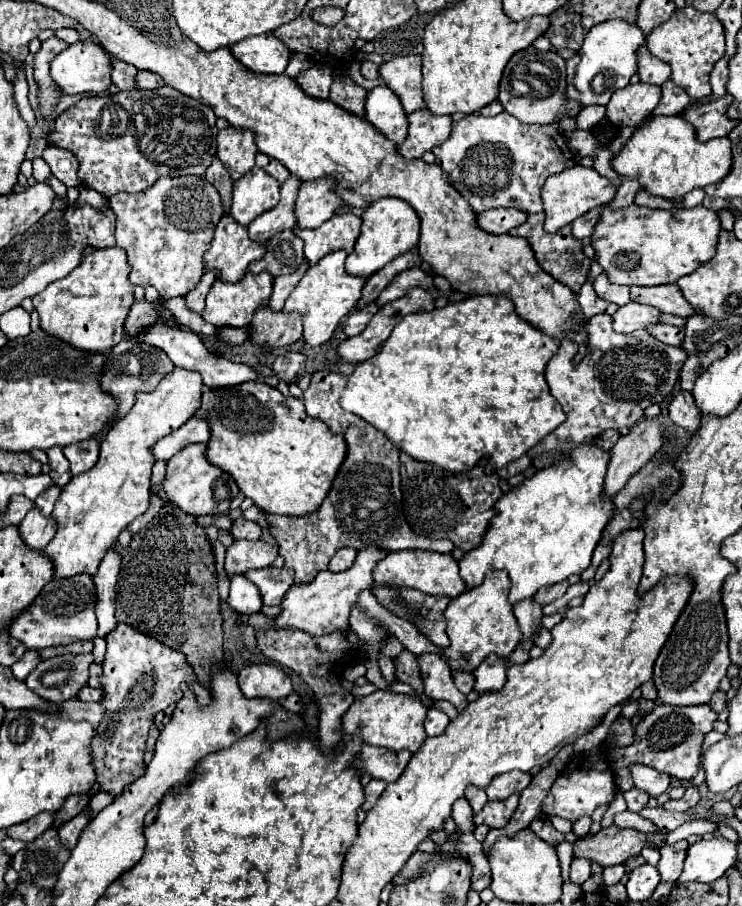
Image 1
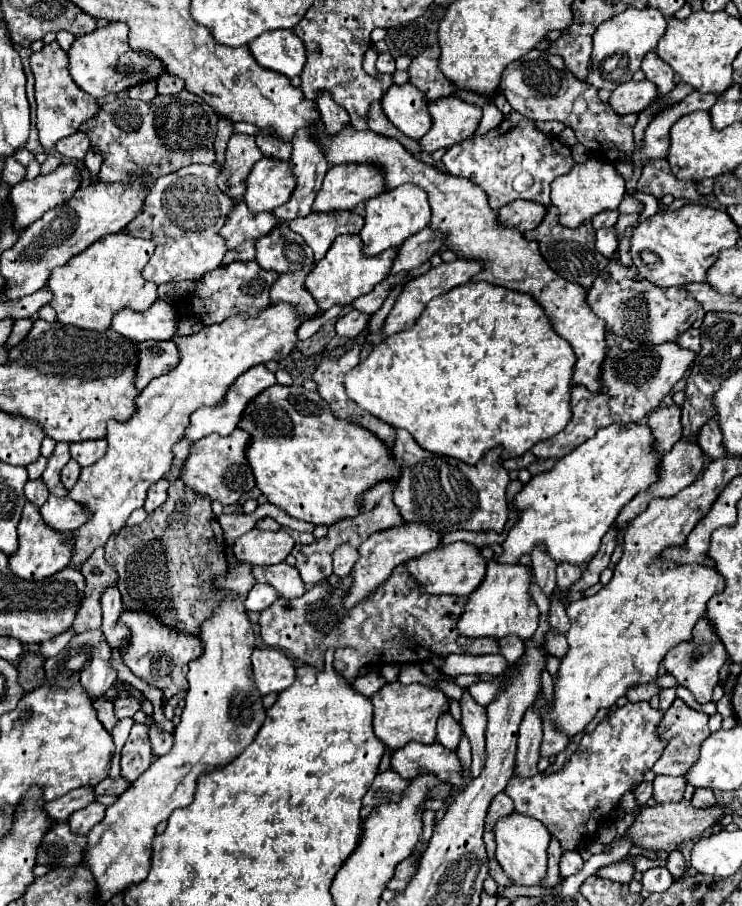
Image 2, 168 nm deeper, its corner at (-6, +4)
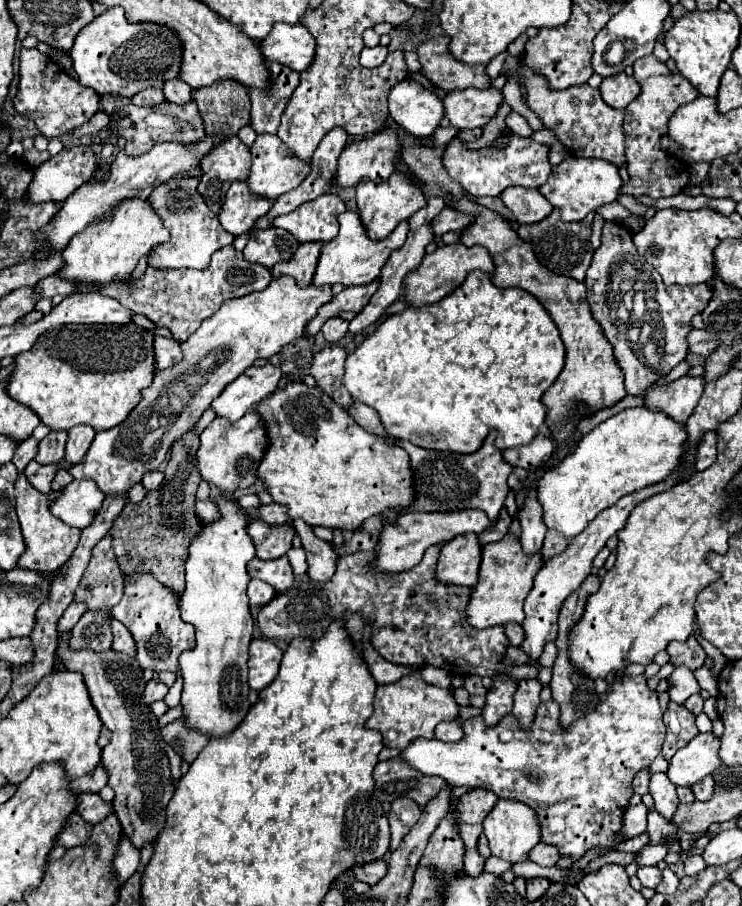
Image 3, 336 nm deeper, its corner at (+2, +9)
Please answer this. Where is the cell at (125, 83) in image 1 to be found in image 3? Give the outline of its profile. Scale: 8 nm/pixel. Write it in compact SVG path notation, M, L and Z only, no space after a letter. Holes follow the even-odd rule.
M146 88L146 90L142 90L138 96L134 96L132 102L134 102L136 106L150 106L150 108L154 108L154 106L166 102L166 98L164 98L164 92L162 92L162 90L158 90L158 88L150 88L150 90L148 90L148 88Z

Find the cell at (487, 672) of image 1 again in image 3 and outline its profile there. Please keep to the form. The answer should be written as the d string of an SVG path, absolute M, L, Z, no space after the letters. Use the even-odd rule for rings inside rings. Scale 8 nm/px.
M506 624L504 630L506 630L506 636L510 638L512 646L520 646L522 644L522 640L524 640L524 628L522 628L522 624Z

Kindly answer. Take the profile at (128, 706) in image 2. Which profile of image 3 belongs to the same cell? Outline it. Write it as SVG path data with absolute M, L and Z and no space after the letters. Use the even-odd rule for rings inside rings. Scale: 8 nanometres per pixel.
M154 678L154 680L150 680L148 682L148 686L146 686L146 694L144 694L144 700L148 702L148 704L152 704L152 702L156 702L156 700L164 700L164 696L168 694L168 686L166 684L162 684L158 678Z

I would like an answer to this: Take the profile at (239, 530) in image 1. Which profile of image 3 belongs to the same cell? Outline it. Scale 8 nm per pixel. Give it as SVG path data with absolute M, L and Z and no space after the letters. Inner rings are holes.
M270 504L270 506L260 506L260 508L250 508L248 510L252 518L260 518L268 524L284 524L288 522L288 508L282 504Z

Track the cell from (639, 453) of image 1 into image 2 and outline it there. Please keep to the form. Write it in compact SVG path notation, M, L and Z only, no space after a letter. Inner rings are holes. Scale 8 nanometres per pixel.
M678 405L658 407L648 415L648 427L654 437L654 451L658 455L666 455L682 437L680 407Z

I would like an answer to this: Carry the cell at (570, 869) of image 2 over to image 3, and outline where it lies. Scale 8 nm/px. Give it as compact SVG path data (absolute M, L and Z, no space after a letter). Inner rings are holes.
M538 844L530 850L530 856L528 860L536 862L538 866L554 866L558 860L560 860L560 854L558 854L558 848L554 846L548 846L548 844Z

